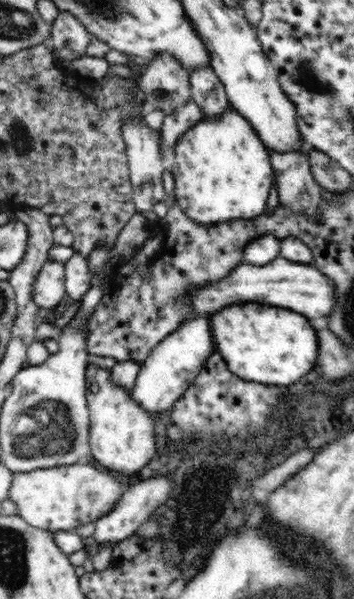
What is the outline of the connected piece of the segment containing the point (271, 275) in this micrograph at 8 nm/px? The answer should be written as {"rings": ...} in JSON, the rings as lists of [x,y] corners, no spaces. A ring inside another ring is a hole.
{"rings":[[[281,256],[265,266],[253,266],[245,262],[235,266],[229,276],[209,286],[197,288],[191,298],[191,314],[212,315],[221,307],[244,302],[257,302],[286,308],[302,314],[307,319],[328,316],[335,308],[335,285],[327,275],[303,263],[293,262]]]}

